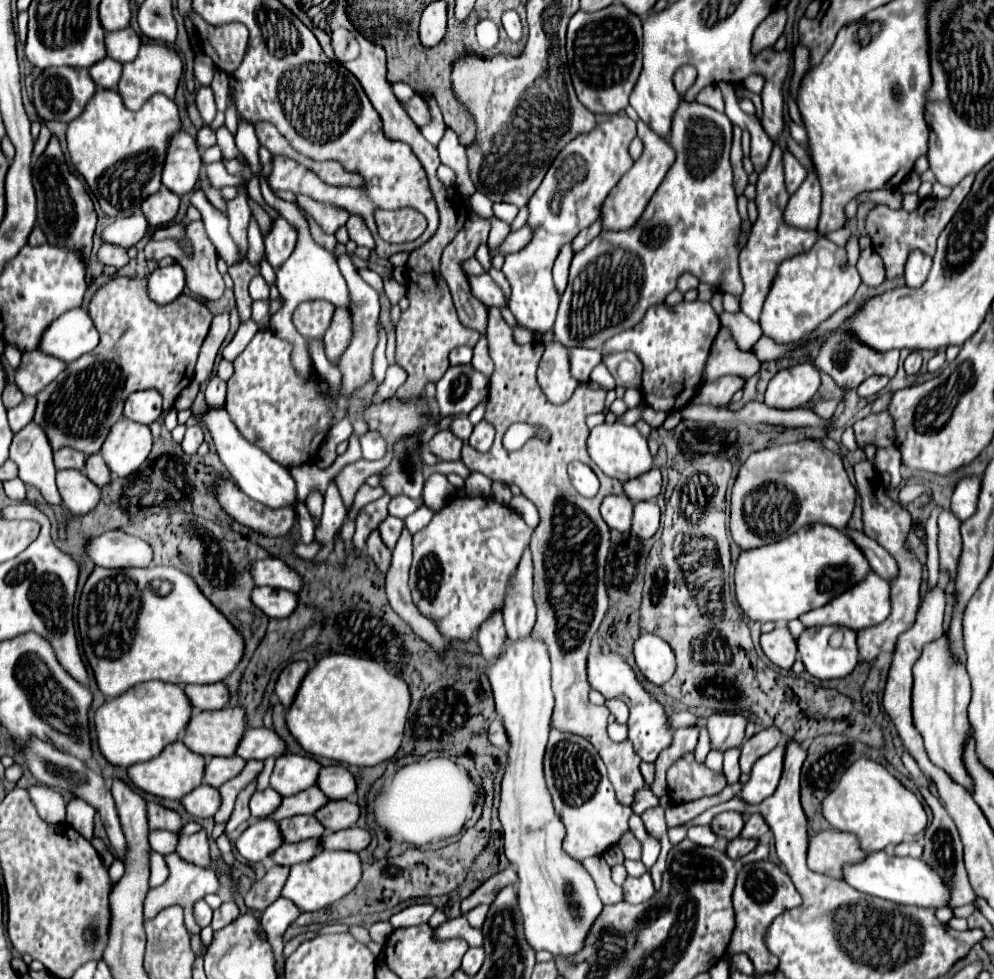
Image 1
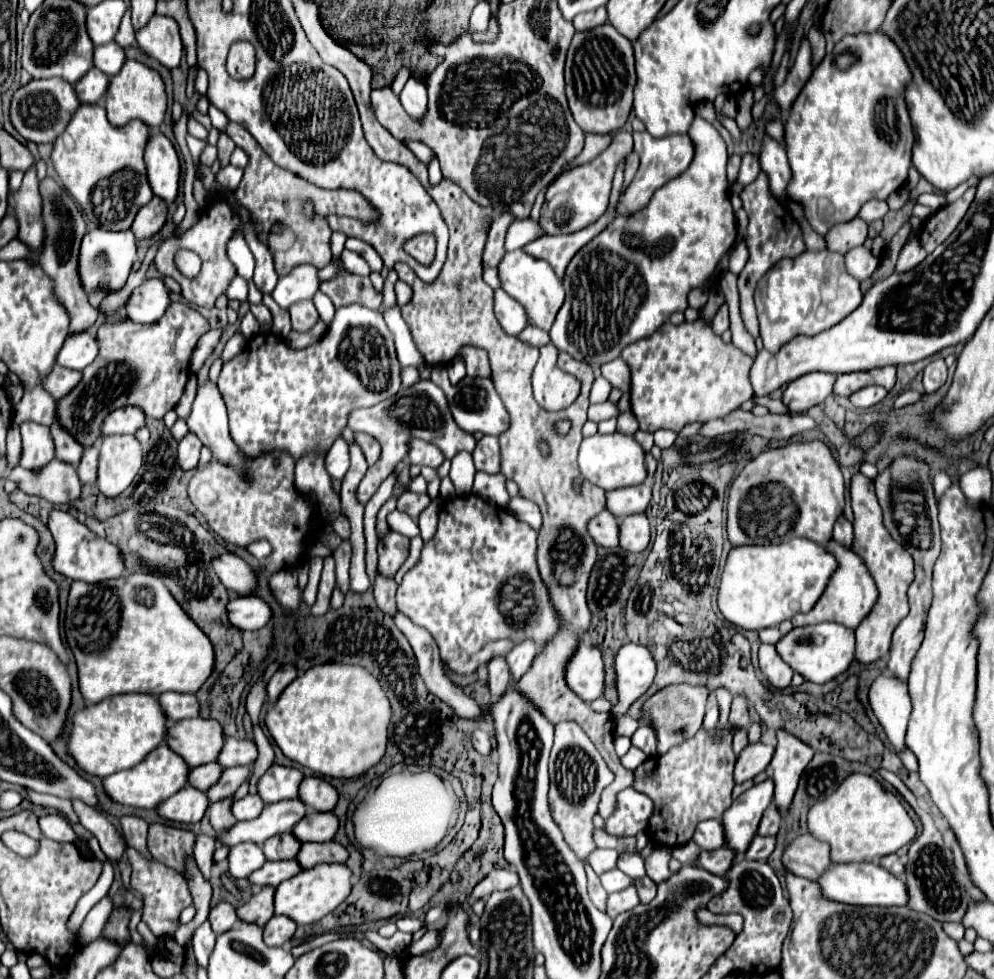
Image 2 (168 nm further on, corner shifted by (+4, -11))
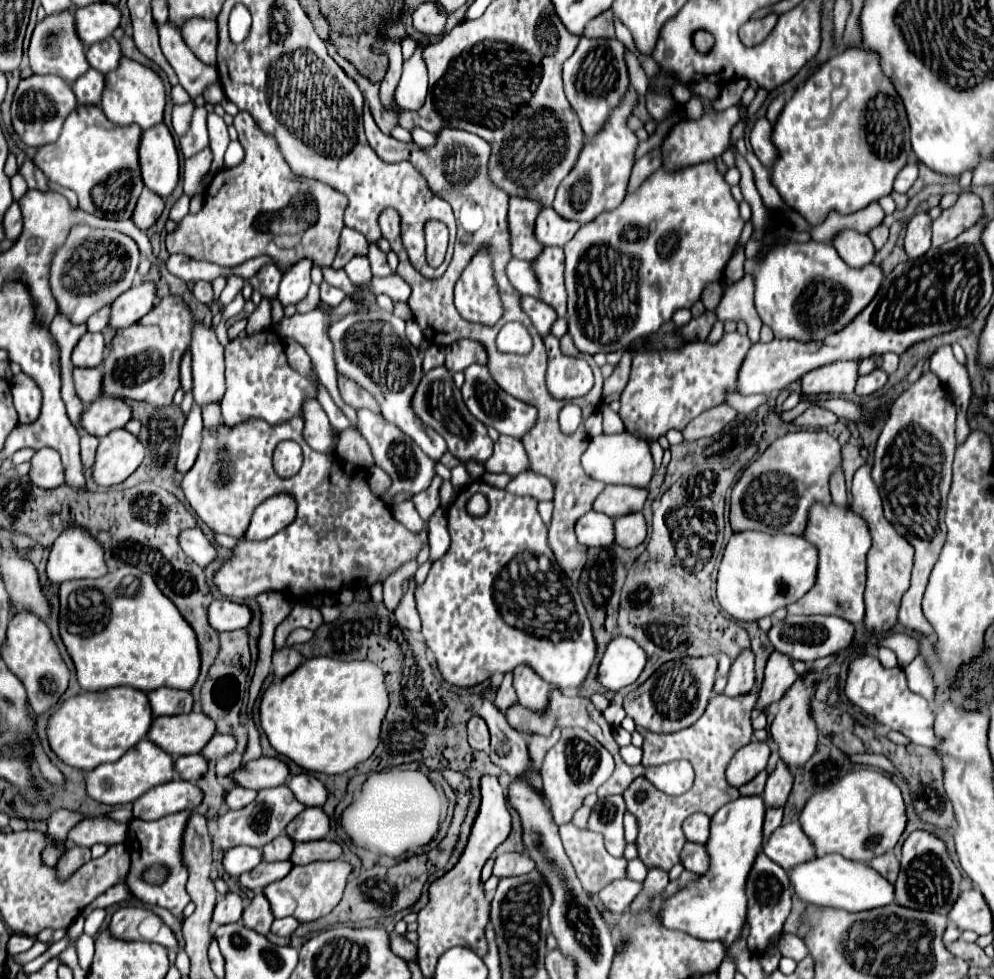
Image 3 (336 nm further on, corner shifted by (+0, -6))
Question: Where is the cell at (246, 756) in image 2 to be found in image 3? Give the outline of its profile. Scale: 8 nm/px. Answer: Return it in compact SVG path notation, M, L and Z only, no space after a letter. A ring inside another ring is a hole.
M216 733L206 745L204 745L204 751L200 751L202 757L210 759L210 761L218 761L220 757L232 753L236 749L236 739L232 735L220 735Z

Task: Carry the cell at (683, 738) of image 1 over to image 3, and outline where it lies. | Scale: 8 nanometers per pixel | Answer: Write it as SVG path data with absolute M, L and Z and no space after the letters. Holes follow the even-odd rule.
M714 655L700 659L672 659L660 665L638 689L636 695L624 697L626 713L648 731L654 733L674 733L690 727L706 711L706 705L712 697L712 685L716 679L718 661Z

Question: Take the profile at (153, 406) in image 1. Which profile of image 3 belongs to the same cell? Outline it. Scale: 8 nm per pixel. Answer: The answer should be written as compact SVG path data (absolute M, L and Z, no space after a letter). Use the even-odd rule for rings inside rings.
M102 397L84 407L80 415L80 427L94 437L104 437L112 429L124 427L130 419L132 409L128 401Z

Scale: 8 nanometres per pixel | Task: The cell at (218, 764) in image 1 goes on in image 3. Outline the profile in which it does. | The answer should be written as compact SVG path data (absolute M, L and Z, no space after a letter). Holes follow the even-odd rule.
M182 755L174 761L174 769L178 771L180 779L196 783L206 773L206 759L202 755Z

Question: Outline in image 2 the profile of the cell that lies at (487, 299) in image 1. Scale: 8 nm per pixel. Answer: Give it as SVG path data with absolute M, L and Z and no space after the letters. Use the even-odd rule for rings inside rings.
M502 288L494 290L494 314L506 334L514 336L528 326L524 308L516 304L516 300L510 298L506 292L502 292Z

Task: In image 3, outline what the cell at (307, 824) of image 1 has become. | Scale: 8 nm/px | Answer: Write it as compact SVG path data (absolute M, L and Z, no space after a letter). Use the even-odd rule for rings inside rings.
M280 835L272 843L262 847L262 859L264 861L284 861L290 857L292 849L294 849L292 839L288 835Z

